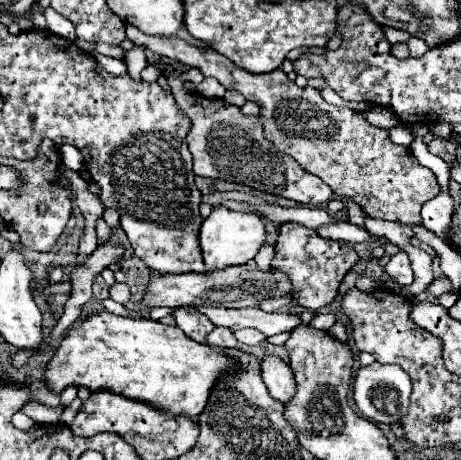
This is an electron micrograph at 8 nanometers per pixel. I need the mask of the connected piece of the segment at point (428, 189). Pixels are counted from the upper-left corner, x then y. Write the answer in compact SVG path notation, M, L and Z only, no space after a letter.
M130 24L126 26L126 36L136 46L144 46L158 56L196 66L204 76L214 76L222 82L226 90L238 90L246 100L256 102L260 106L266 138L280 152L292 156L306 172L316 174L326 182L338 198L358 204L370 218L398 224L422 224L422 204L440 194L432 170L424 168L410 148L394 144L386 128L372 126L360 112L328 104L316 88L298 88L282 70L252 74L210 48L196 48L176 36L150 36Z

